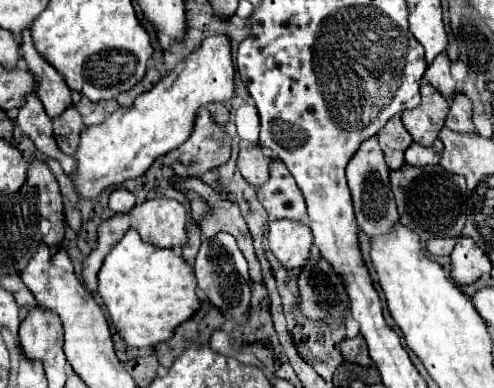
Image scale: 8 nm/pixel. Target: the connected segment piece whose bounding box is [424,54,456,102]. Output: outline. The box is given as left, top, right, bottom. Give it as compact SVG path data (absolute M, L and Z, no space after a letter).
M446 54L436 56L436 60L426 68L424 78L442 92L442 96L450 102L454 98L456 92L456 80L450 74L450 60Z

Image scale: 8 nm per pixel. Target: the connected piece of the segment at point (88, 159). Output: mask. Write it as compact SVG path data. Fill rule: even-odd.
M226 34L208 36L202 40L198 50L178 62L176 68L152 90L140 94L132 106L120 108L108 116L104 124L82 130L80 146L74 156L78 170L72 176L80 198L94 200L104 188L142 176L156 158L168 154L188 140L196 114L202 106L224 102L234 96L236 84L230 38Z

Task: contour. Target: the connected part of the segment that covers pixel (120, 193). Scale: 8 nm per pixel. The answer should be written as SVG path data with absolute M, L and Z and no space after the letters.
M118 188L118 190L114 190L114 192L110 194L110 210L112 210L112 212L130 212L132 206L136 204L134 200L136 200L136 198L134 198L132 192L128 192L128 190L124 190L124 188Z

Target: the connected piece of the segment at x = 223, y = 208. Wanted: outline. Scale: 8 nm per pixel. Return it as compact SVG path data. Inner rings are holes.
M182 178L178 184L182 184L184 190L194 190L200 196L204 196L206 200L210 200L212 212L206 216L206 220L202 220L202 234L206 238L212 238L218 232L228 232L236 238L238 248L242 250L244 258L248 260L250 266L250 276L254 282L264 282L262 270L260 270L260 262L254 254L254 246L252 246L252 236L248 232L248 226L240 214L240 208L236 202L228 200L228 198L220 198L214 188L210 188L208 184L204 184L200 178Z

